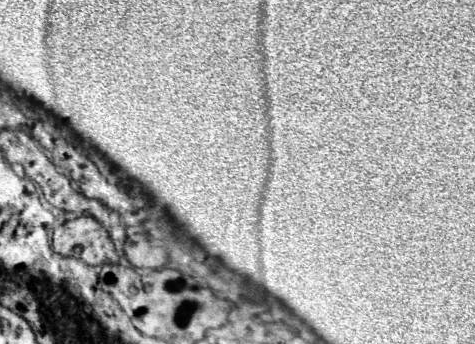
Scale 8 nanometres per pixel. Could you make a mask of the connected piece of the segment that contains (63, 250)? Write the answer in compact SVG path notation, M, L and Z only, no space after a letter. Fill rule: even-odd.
M79 216L61 224L53 232L53 250L61 256L79 258L89 266L119 262L107 230L93 216Z

